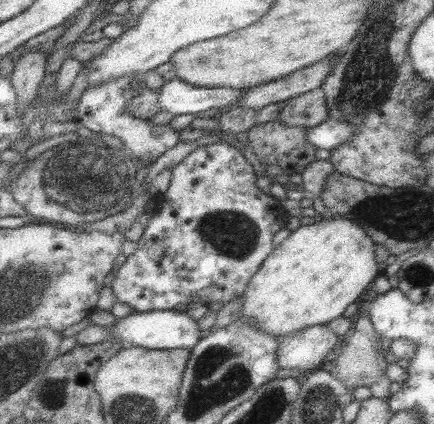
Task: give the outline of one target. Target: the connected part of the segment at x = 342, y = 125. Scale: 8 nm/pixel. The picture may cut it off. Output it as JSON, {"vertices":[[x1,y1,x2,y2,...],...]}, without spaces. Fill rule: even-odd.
{"vertices":[[328,117,318,125,306,128,306,140,316,149,334,149,352,137,354,126,346,120]]}

